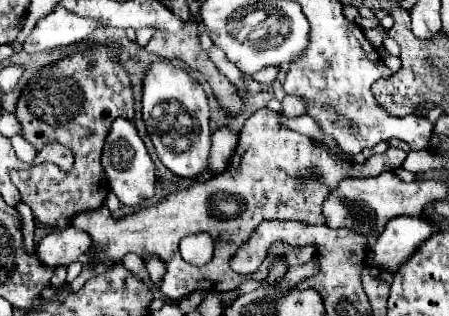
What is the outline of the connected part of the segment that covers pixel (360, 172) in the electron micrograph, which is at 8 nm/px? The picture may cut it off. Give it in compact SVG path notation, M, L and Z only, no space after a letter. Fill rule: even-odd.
M270 108L256 110L246 120L246 124L244 124L244 128L240 132L238 148L236 148L234 156L230 158L230 164L224 170L224 174L212 176L206 182L194 182L188 190L172 192L164 200L160 200L158 204L142 208L142 210L132 212L132 214L126 214L124 218L114 218L106 206L100 206L98 210L92 210L92 212L80 212L70 220L70 226L76 226L78 230L84 230L92 238L90 252L94 256L104 256L104 258L110 258L110 260L120 260L128 252L134 252L138 256L150 256L150 254L160 256L160 260L166 266L166 274L160 280L160 292L164 296L168 296L168 298L182 300L184 296L188 296L190 292L196 292L196 290L198 292L208 292L208 290L228 292L228 290L234 290L246 276L240 276L240 274L232 272L228 268L228 258L236 252L240 242L246 240L248 234L262 220L286 218L286 220L306 220L310 224L324 224L324 216L322 216L324 198L328 198L328 194L332 192L332 186L336 186L336 182L340 182L340 178L376 176L376 174L380 174L384 170L400 168L404 158L406 158L406 152L390 148L384 154L370 156L370 160L366 160L366 164L350 164L350 162L338 160L328 150L318 148L308 136L302 136L300 132L294 132L294 130L286 128L282 124L282 116L284 116L282 112L274 112ZM198 232L220 234L218 236L220 240L214 240L214 258L212 258L212 262L208 262L208 264L204 264L200 268L184 262L180 252L178 252L180 238L190 236L190 234L198 234Z

